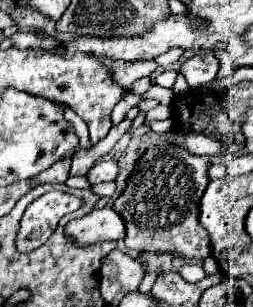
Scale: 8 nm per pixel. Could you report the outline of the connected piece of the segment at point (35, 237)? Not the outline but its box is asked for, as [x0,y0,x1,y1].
[16,191,82,253]

